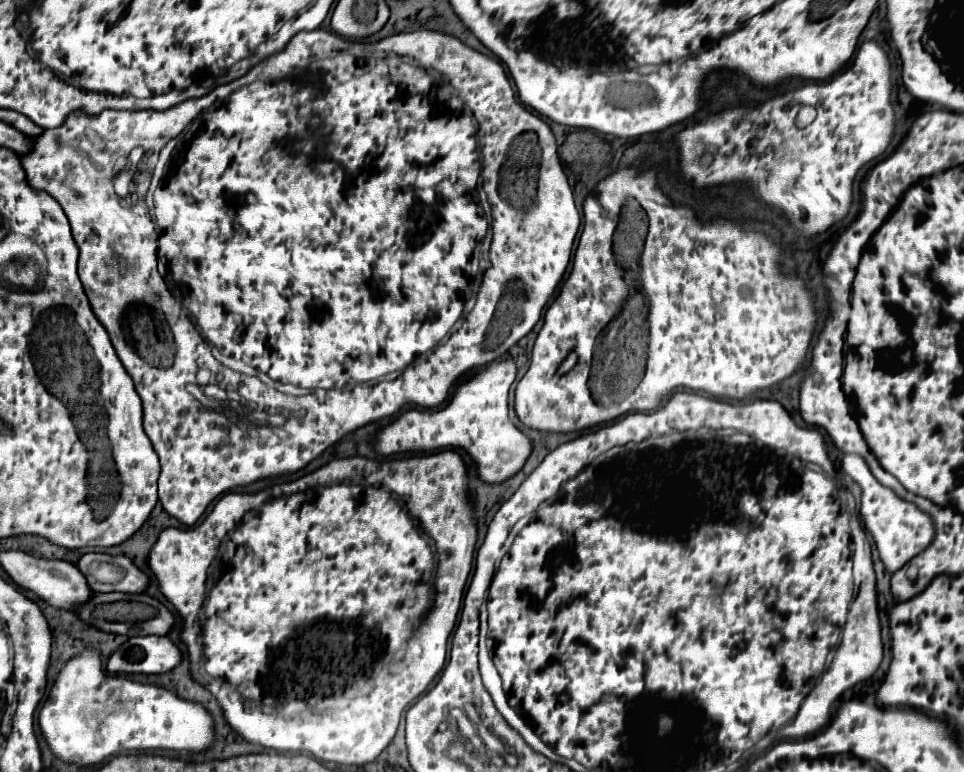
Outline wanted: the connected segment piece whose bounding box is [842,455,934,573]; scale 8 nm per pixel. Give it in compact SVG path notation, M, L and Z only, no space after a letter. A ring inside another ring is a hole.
M844 455L842 469L862 487L862 503L860 503L860 515L864 521L864 527L870 531L876 549L880 553L882 563L886 565L888 573L898 571L904 567L914 555L924 551L932 537L934 537L934 525L928 515L924 515L916 505L900 499L894 491L880 485L876 477L870 473L866 461L860 455Z

